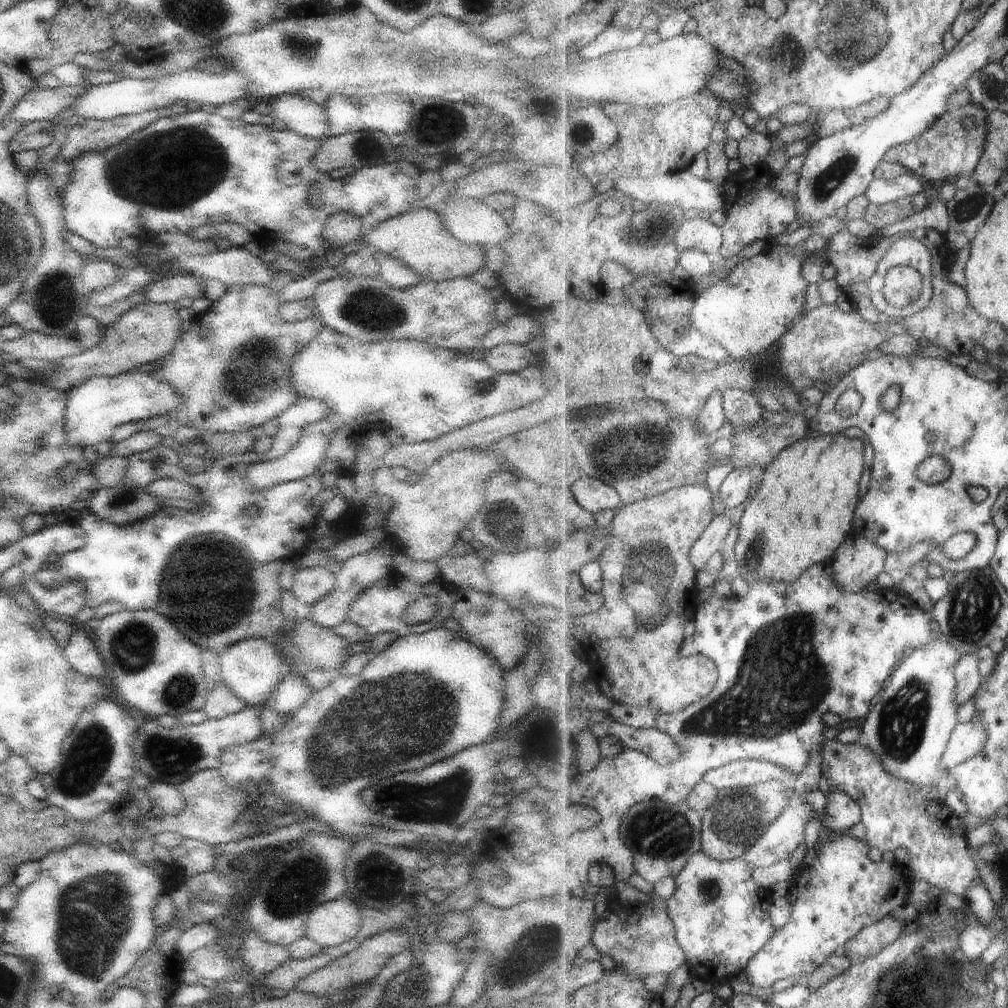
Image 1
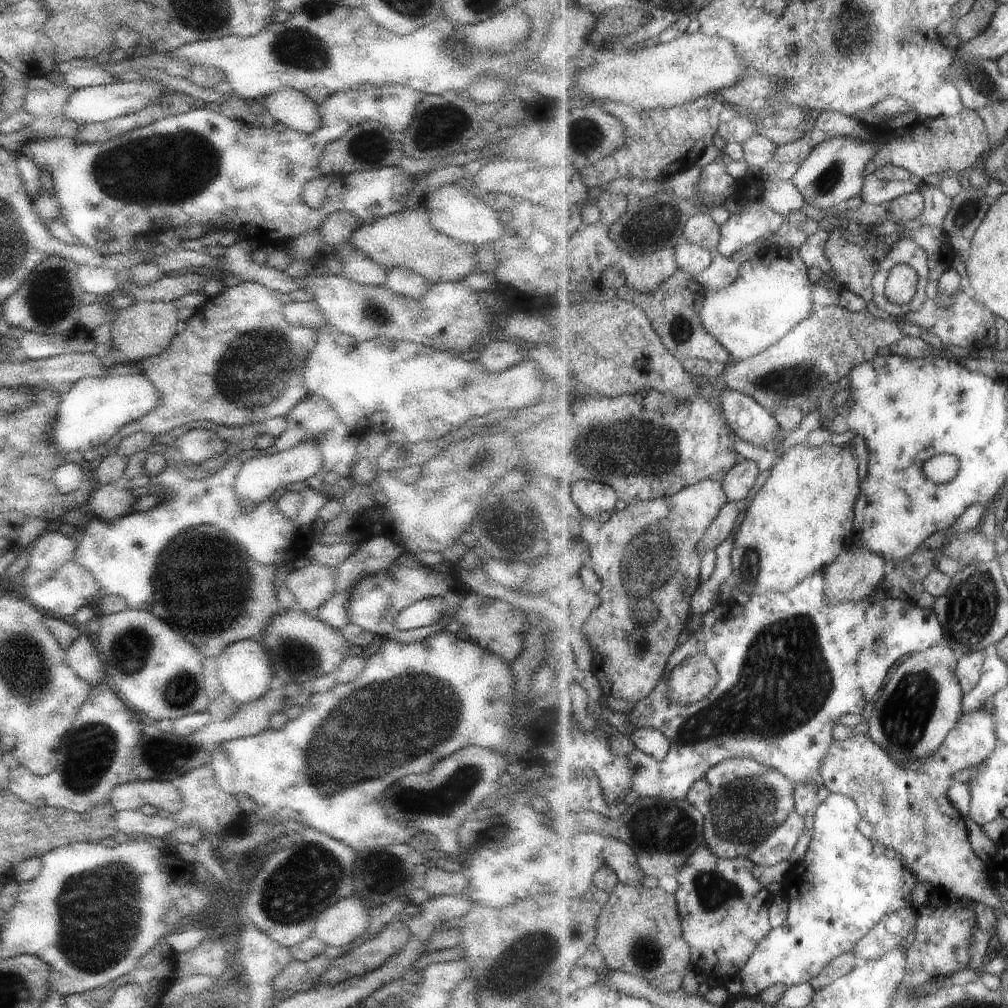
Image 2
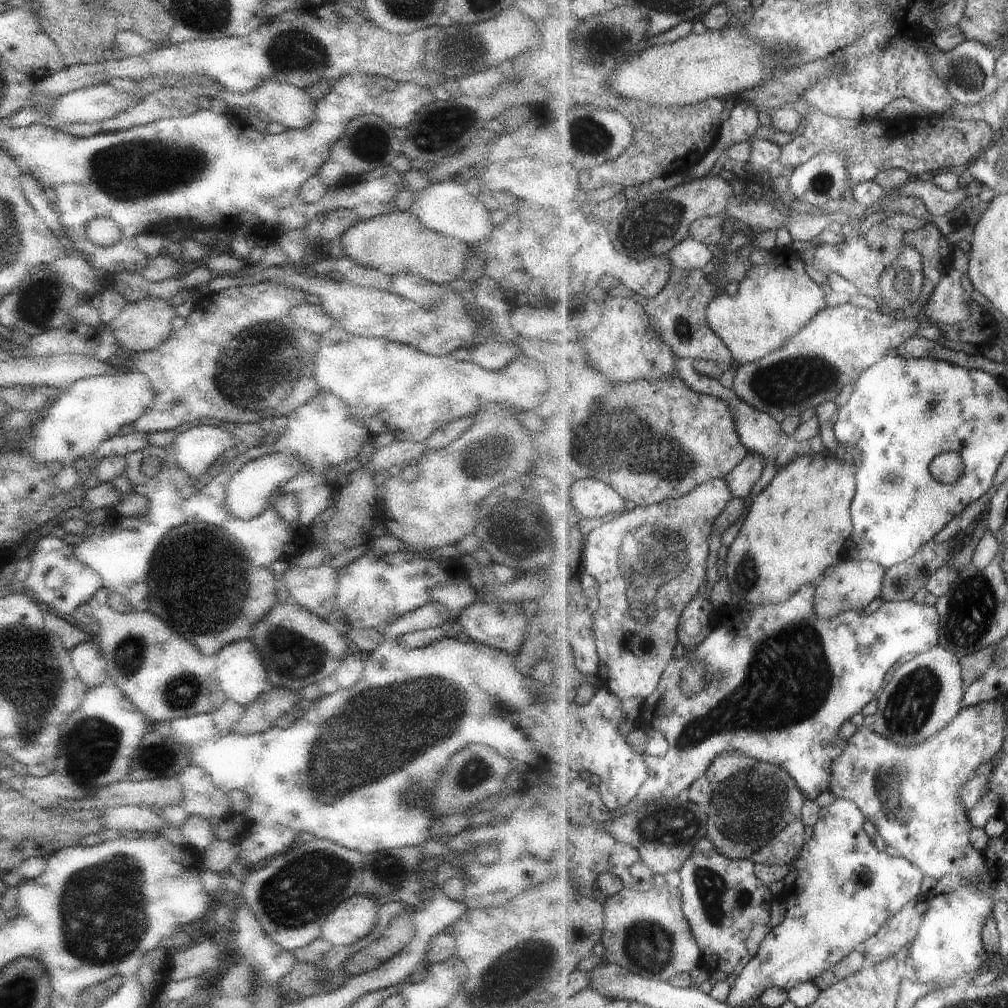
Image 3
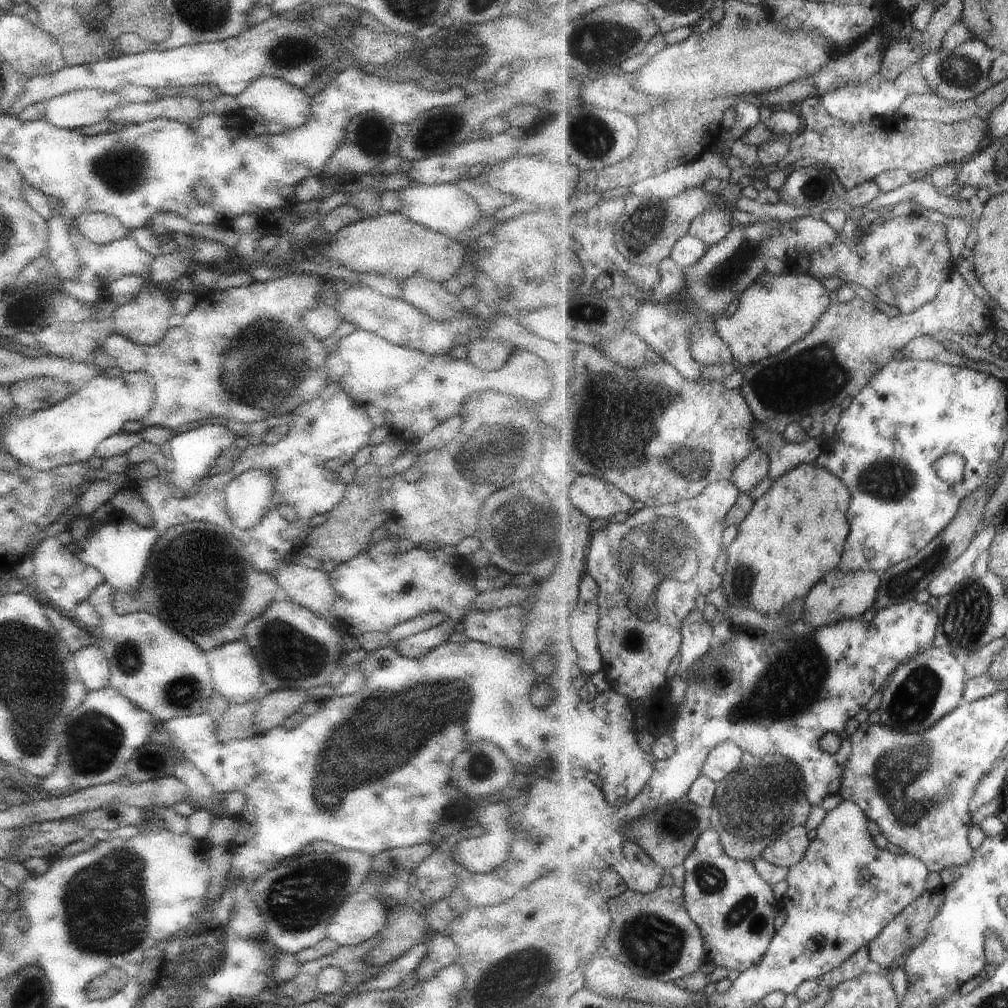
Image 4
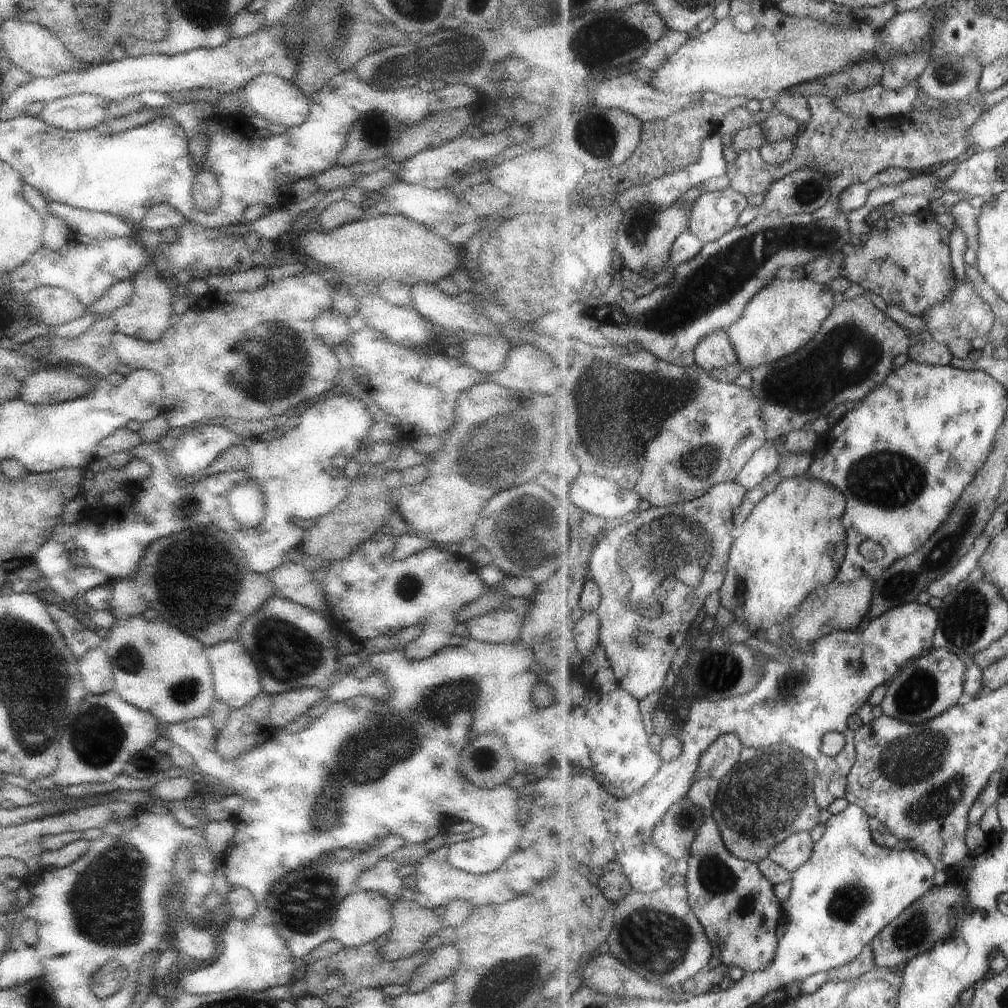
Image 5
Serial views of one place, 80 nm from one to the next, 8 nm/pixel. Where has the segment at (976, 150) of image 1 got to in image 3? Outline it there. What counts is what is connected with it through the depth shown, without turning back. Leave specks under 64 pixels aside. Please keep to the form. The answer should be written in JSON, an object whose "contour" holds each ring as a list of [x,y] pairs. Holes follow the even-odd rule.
{"contour":[[[813,105],[806,106],[803,120],[806,125],[802,134],[782,145],[780,164],[796,168],[820,152],[837,151],[848,155],[848,178],[851,179],[853,188],[859,186],[859,183],[873,180],[880,172],[889,169],[907,170],[913,179],[928,177],[933,170],[936,173],[946,169],[960,171],[967,164],[976,161],[998,137],[989,123],[976,118],[941,120],[941,124],[937,126],[935,120],[931,124],[931,116],[925,116],[925,120],[915,128],[899,128],[899,136],[897,128],[887,128],[889,134],[875,136],[875,128],[868,129],[870,121],[834,117]]]}

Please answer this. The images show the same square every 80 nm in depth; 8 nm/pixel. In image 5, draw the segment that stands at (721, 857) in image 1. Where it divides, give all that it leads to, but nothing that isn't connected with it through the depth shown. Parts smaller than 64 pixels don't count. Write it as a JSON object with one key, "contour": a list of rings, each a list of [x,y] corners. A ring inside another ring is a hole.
{"contour":[[[777,743],[769,749],[744,747],[739,764],[722,778],[720,791],[712,815],[720,826],[728,849],[737,857],[759,864],[769,851],[786,838],[801,831],[811,832],[819,824],[821,807],[817,804],[814,786],[818,770],[816,762],[802,752]]]}

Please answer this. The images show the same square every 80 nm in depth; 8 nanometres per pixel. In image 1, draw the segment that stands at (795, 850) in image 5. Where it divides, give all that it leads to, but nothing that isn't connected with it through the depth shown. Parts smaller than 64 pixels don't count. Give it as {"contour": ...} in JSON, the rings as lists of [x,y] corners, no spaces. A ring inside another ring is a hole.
{"contour":[[[794,799],[757,839],[757,842],[740,856],[753,868],[768,867],[785,860],[802,842],[811,843],[807,838],[805,826],[815,812],[806,802]]]}

